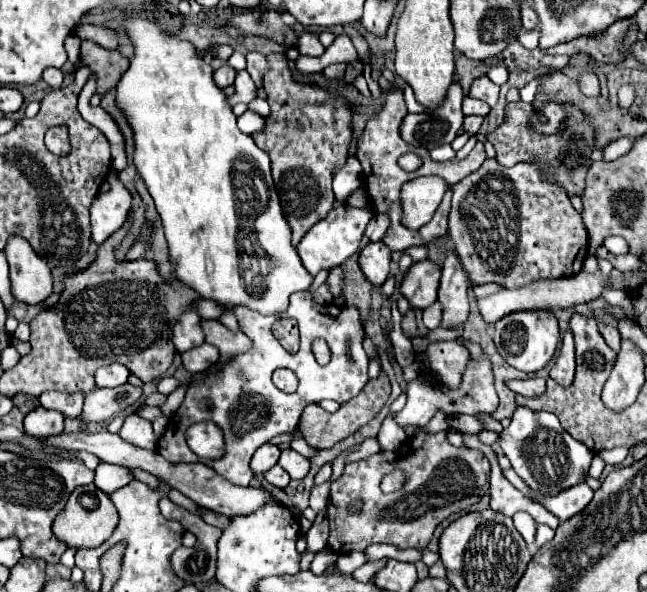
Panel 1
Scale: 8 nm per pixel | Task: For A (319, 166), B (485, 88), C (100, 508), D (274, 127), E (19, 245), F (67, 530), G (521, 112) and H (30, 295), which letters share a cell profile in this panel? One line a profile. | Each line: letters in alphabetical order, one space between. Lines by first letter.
A D
B
C F
E H
G

